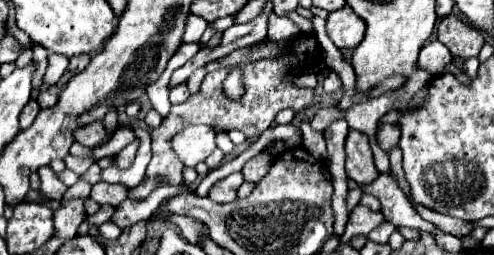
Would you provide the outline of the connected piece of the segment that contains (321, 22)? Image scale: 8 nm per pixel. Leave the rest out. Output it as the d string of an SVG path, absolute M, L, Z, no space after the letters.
M315 16L312 19L314 30L316 30L316 38L320 42L320 48L322 48L322 54L324 54L324 62L328 68L332 68L340 80L342 80L342 86L344 86L344 96L342 100L338 102L340 108L350 108L352 106L352 96L354 96L354 82L356 82L356 74L350 66L350 62L344 60L344 56L340 54L340 50L336 46L332 46L332 40L328 38L326 34L326 20Z

